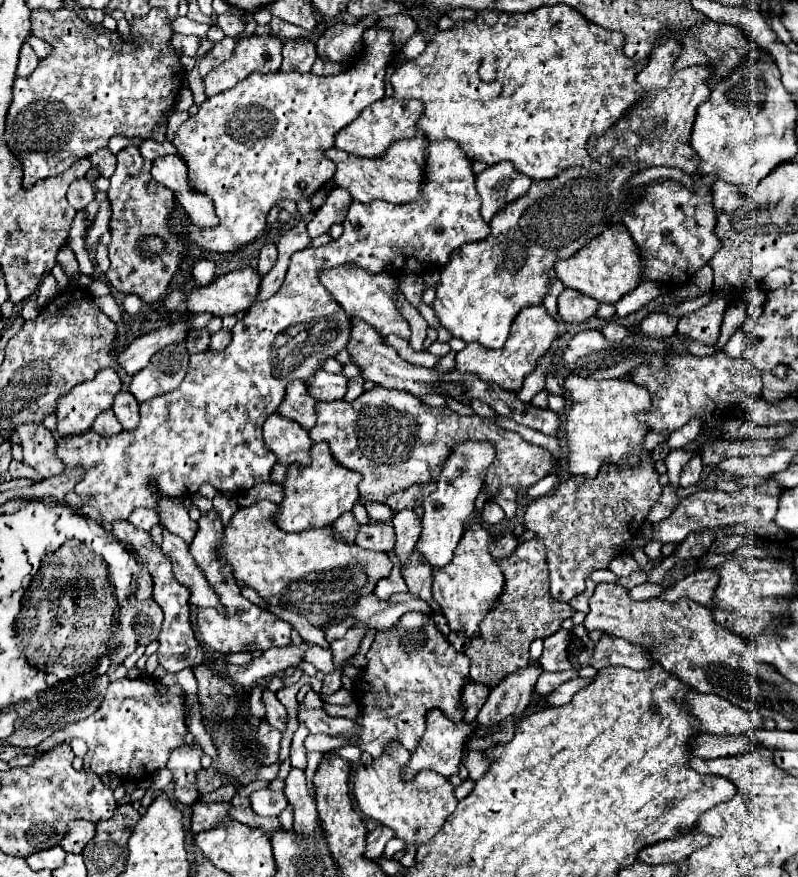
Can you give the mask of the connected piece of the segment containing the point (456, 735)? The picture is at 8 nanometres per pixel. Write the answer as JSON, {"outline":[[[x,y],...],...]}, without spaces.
{"outline":[[[431,709],[429,715],[427,715],[427,731],[421,737],[415,753],[411,755],[411,761],[409,761],[407,769],[403,771],[405,779],[411,781],[415,777],[415,773],[425,771],[425,769],[435,771],[443,777],[455,775],[459,771],[459,763],[461,763],[461,757],[463,757],[463,747],[465,747],[465,741],[469,739],[469,733],[473,733],[471,723],[453,723],[439,709]]]}

